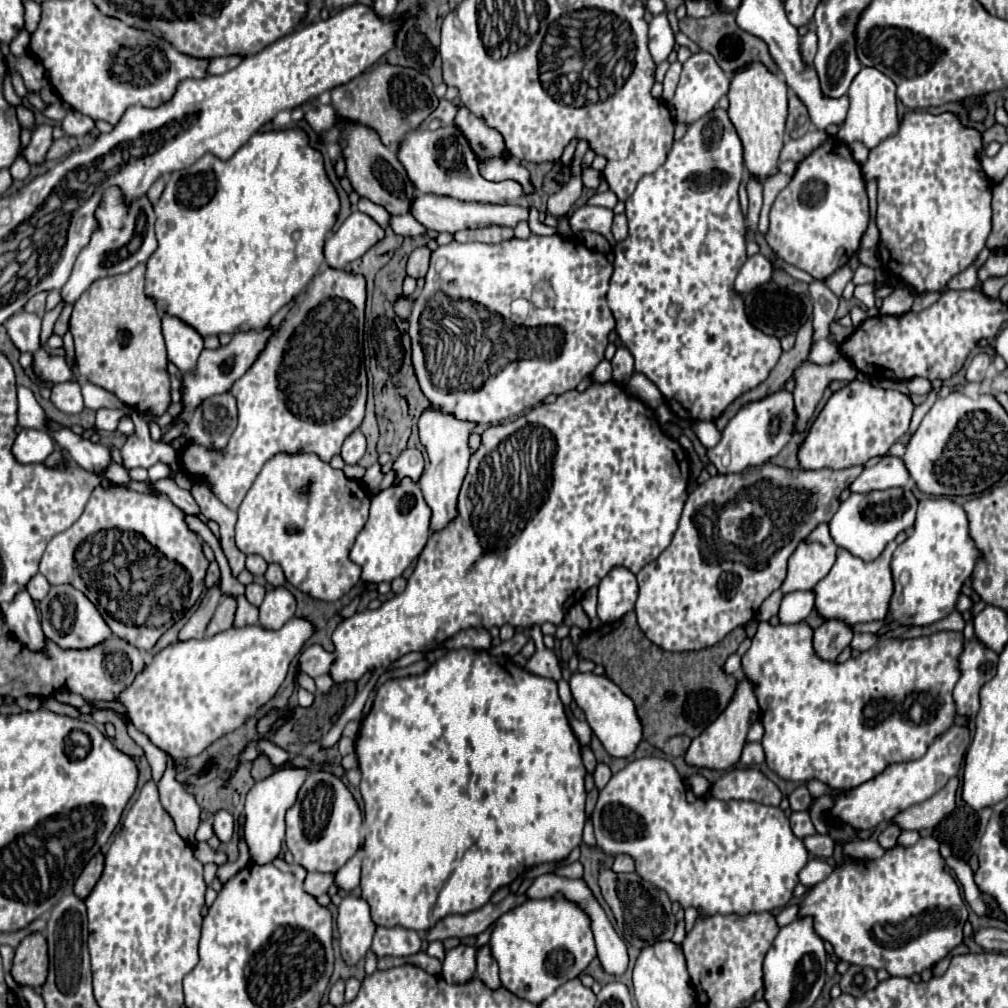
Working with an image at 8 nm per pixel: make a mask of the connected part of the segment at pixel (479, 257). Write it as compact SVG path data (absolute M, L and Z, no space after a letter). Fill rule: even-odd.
M530 234L530 238L526 240L518 240L518 238L510 238L510 240L502 240L498 244L484 244L484 242L466 242L466 244L458 244L458 242L450 242L446 246L438 246L434 252L432 252L432 258L430 258L430 270L426 274L426 284L422 288L422 292L418 294L418 298L414 300L412 304L412 314L408 318L410 322L410 338L412 338L412 364L414 364L414 370L416 370L416 376L418 376L418 382L420 382L420 388L424 392L424 396L432 402L432 406L440 408L442 412L446 414L452 414L454 418L458 420L468 420L468 422L478 422L478 424L496 424L500 420L506 420L506 418L514 418L518 416L520 412L528 410L528 408L534 408L536 404L540 404L548 394L564 394L568 390L574 390L578 386L578 382L586 376L590 376L594 372L594 368L598 366L598 362L604 360L604 350L608 346L608 334L614 330L616 322L614 322L614 316L608 308L608 302L606 302L606 290L608 290L608 282L610 282L610 276L612 276L612 264L608 262L606 254L602 252L594 252L594 250L588 250L584 244L580 244L580 240L568 240L568 238L562 238L560 234L554 234L554 236L536 236L536 234ZM540 282L546 282L552 292L554 292L554 300L546 306L546 308L532 308L530 314L526 316L524 324L518 326L514 322L510 322L510 330L506 330L506 326L502 328L502 338L496 338L496 336L490 336L488 338L488 332L486 330L452 330L450 326L446 326L444 330L444 294L448 298L454 298L454 300L470 300L478 306L484 306L488 312L498 312L498 304L512 304L512 300L516 298L526 298L530 300L534 288L540 284ZM476 376L486 376L484 382L478 386L476 390Z

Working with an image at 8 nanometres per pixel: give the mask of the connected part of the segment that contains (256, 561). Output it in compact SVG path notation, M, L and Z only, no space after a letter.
M252 554L252 556L248 556L246 558L246 570L248 572L252 572L254 576L258 576L258 574L264 574L266 572L266 560L262 558L262 556L256 556L256 554Z

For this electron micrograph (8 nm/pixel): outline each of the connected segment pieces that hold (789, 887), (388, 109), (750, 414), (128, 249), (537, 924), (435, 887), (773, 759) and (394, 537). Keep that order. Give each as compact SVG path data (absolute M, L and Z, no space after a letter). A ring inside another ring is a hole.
M642 758L642 760L634 760L630 762L624 770L620 770L618 774L614 774L610 778L610 782L606 784L606 788L600 792L596 808L594 808L594 816L592 816L592 824L594 824L594 836L596 836L596 844L598 848L608 854L608 856L618 856L618 854L628 854L634 858L636 862L636 874L642 876L642 880L654 884L654 888L664 890L672 902L678 902L684 910L694 906L698 910L702 910L708 916L714 914L736 914L736 916L746 916L752 912L774 912L774 910L782 910L790 900L792 900L792 892L794 886L798 884L798 872L806 866L808 862L808 852L802 844L802 840L798 836L794 836L790 822L786 818L786 814L780 808L774 806L764 806L764 804L754 804L754 802L742 802L742 800L714 800L710 796L698 798L694 804L686 802L686 786L684 780L680 778L680 774L676 772L676 768L664 760L664 758Z
M378 64L354 80L336 86L332 90L332 106L340 116L374 128L380 134L382 144L394 146L406 132L418 128L436 110L438 98L434 94L430 78L424 72L392 64Z
M778 390L770 396L764 396L762 400L744 404L734 418L726 424L722 432L722 440L716 448L712 448L712 458L710 462L716 464L720 474L730 474L730 472L742 472L752 466L760 466L774 458L792 438L794 434L794 424L798 416L794 410L794 400L792 392L788 390Z
M108 188L104 192L102 204L96 212L96 220L100 222L100 230L94 232L90 244L80 252L80 256L74 264L74 270L62 288L64 304L74 304L78 300L78 296L98 278L130 272L136 264L146 262L150 258L150 254L156 250L156 236L154 236L156 216L154 216L152 204L146 196L134 200L134 204L130 208L126 208L122 192L118 188Z
M564 896L526 900L502 914L490 934L492 958L500 966L500 980L506 990L532 1004L550 996L564 980L584 972L596 956L590 918Z
M474 648L448 650L424 674L386 680L376 690L372 710L360 722L360 732L354 748L362 772L360 792L364 798L366 828L366 838L362 844L364 860L360 888L362 898L370 904L372 920L376 926L402 926L416 932L426 932L438 920L450 914L468 914L482 908L498 888L512 884L528 868L566 858L582 842L580 836L586 822L587 792L584 785L586 769L581 759L580 742L568 724L556 682L552 678L530 674L528 670L514 664L510 656L490 656L486 650Z
M758 622L756 636L752 638L750 650L742 656L742 670L748 680L756 684L756 698L762 708L762 724L766 728L766 734L762 738L762 748L766 756L766 764L770 770L774 770L780 778L790 780L790 782L808 782L808 780L820 780L826 786L834 790L848 790L856 788L858 784L864 784L866 780L872 780L874 776L882 774L890 764L896 762L910 762L918 760L920 756L926 754L928 746L942 736L956 718L956 704L952 698L954 684L958 682L958 656L962 654L962 644L964 636L962 632L936 632L930 636L920 636L920 638L884 638L878 644L874 644L868 652L862 652L858 658L850 658L844 664L834 664L820 660L812 648L812 628L804 622L798 624L778 624L770 626L768 622Z
M404 478L400 486L390 486L372 498L370 516L362 532L358 534L354 548L350 550L350 560L360 564L360 580L364 584L392 582L402 576L402 572L418 558L426 540L430 536L430 508L422 498L420 486L410 478Z

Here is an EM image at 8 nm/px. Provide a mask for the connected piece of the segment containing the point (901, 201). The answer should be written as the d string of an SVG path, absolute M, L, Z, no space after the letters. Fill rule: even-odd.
M914 110L904 116L900 130L886 138L880 146L870 150L870 158L862 168L864 180L876 178L878 182L878 214L876 224L880 230L880 260L882 270L894 278L902 278L918 294L944 290L948 280L966 270L986 246L990 234L990 200L992 188L980 168L978 154L982 152L982 136L974 128L964 128L960 120L950 114L928 114Z

